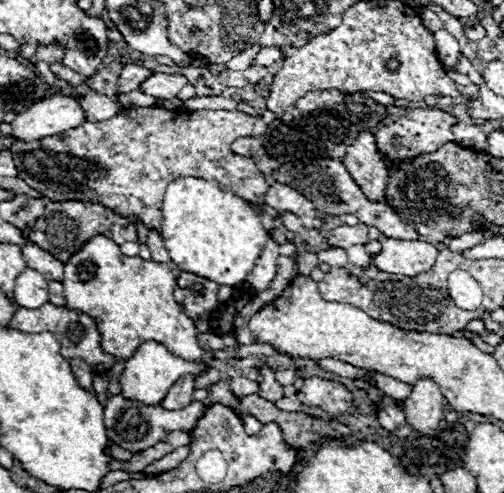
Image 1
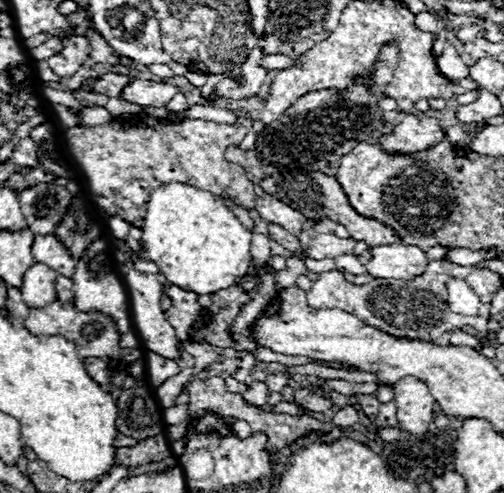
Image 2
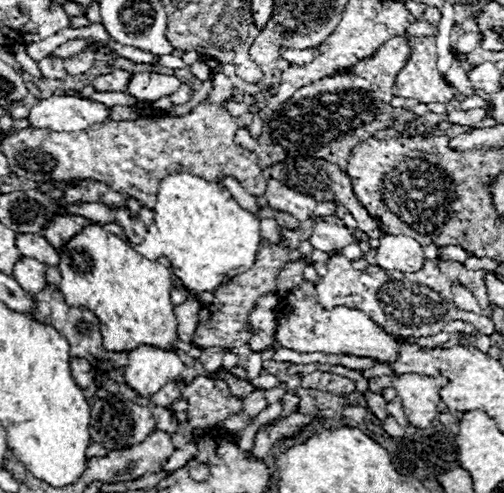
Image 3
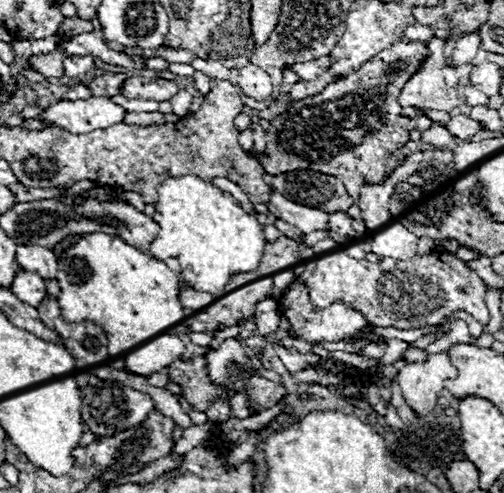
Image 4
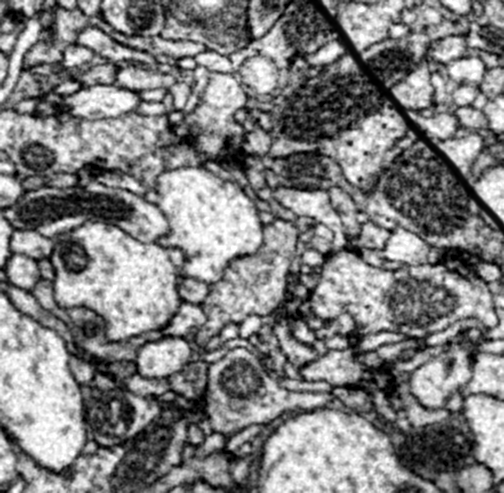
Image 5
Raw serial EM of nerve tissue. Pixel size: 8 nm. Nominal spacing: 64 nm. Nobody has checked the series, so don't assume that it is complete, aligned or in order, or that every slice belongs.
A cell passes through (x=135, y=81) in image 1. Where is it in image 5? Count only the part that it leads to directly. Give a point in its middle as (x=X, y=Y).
(x=99, y=76)

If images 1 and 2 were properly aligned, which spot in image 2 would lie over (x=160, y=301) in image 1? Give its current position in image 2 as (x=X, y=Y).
(x=147, y=311)

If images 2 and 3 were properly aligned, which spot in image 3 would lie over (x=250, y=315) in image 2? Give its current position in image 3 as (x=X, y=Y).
(x=259, y=312)

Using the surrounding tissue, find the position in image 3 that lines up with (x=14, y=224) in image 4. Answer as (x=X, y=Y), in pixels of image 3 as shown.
(x=8, y=212)

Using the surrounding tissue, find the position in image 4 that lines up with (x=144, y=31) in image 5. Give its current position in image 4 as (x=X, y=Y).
(x=142, y=39)

